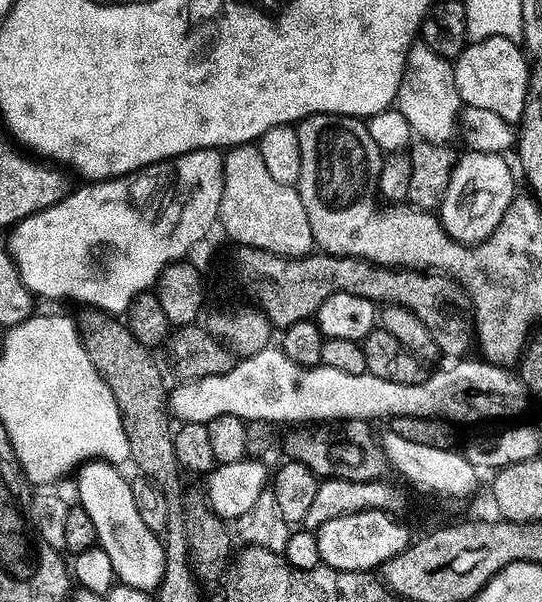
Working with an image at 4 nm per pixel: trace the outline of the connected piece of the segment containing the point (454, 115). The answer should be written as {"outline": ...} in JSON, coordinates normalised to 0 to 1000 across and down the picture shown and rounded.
{"outline":[[[782,70],[769,71],[756,83],[731,179],[753,199],[758,218],[784,238],[828,241],[849,216],[856,171],[841,140],[838,111],[828,98],[804,91]]]}

